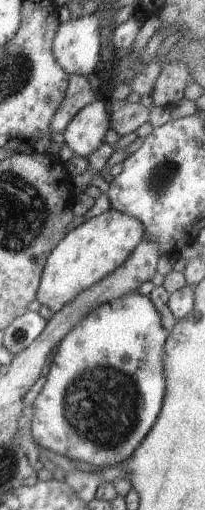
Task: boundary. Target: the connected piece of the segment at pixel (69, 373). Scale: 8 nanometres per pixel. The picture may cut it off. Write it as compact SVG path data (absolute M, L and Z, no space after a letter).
M136 291L130 293L124 293L122 297L118 299L112 299L108 303L102 303L100 307L91 309L62 337L62 341L56 347L56 353L54 357L48 362L47 368L44 372L44 384L38 391L38 395L32 403L32 419L31 419L31 435L34 442L48 450L67 457L72 461L82 461L92 465L92 467L109 468L116 463L124 462L130 454L138 447L138 444L144 435L150 431L158 411L160 411L160 405L162 405L162 397L164 397L164 391L166 391L166 379L164 379L164 341L168 337L168 332L162 327L160 321L160 315L152 301L146 297L146 295L138 295Z

